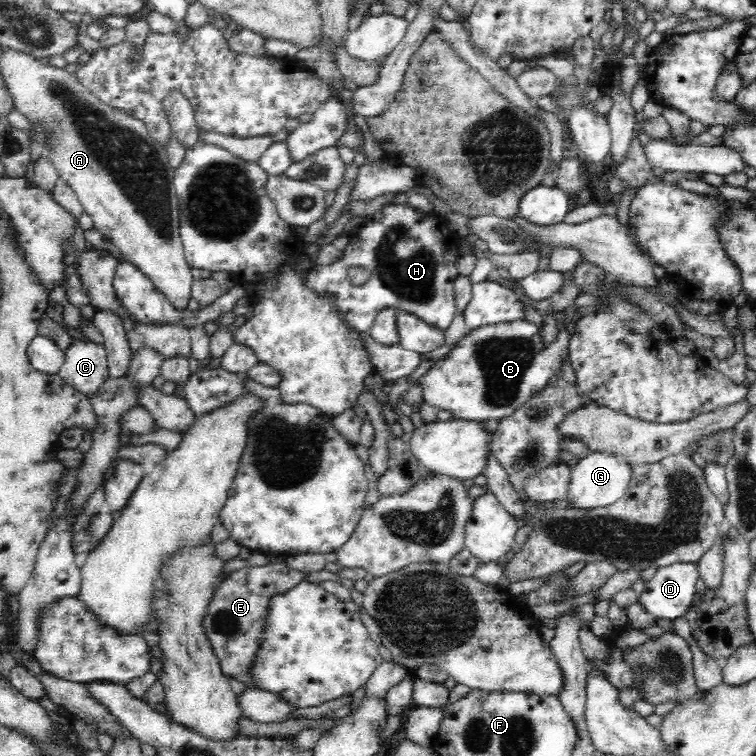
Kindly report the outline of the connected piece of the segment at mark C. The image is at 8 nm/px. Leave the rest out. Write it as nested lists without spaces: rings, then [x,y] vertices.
[[[72,338],[59,376],[86,397],[94,397],[109,377],[107,352],[101,344]]]

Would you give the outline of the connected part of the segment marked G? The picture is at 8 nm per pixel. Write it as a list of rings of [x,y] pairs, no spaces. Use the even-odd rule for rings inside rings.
[[[592,451],[586,458],[571,468],[570,494],[566,502],[570,504],[570,509],[591,510],[610,506],[620,500],[627,492],[631,482],[632,466],[619,458],[615,454],[608,454],[602,451]]]

